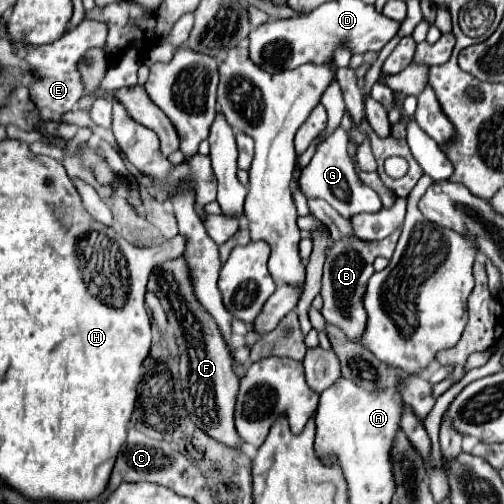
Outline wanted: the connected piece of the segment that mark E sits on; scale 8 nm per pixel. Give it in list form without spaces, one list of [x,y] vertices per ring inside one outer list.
[[[83,20],[75,30],[65,32],[63,38],[55,40],[53,44],[47,46],[23,46],[25,48],[25,60],[31,64],[33,72],[39,76],[39,80],[31,86],[31,98],[41,110],[51,112],[53,116],[61,116],[69,112],[79,98],[83,96],[83,82],[79,82],[79,72],[75,70],[75,62],[91,48],[99,46],[103,48],[103,42],[107,38],[107,26],[101,22],[91,22]]]

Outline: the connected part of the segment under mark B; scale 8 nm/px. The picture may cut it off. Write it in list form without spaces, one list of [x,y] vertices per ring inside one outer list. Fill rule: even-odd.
[[[397,228],[391,236],[387,236],[381,242],[361,242],[357,238],[343,238],[339,242],[331,244],[331,250],[327,252],[325,258],[325,268],[323,268],[323,318],[325,322],[335,322],[335,326],[341,326],[341,330],[355,342],[359,334],[363,334],[363,326],[367,324],[367,314],[363,310],[363,290],[367,288],[367,282],[371,278],[373,270],[373,260],[378,256],[390,259],[395,250],[397,241],[401,234],[401,228]]]

